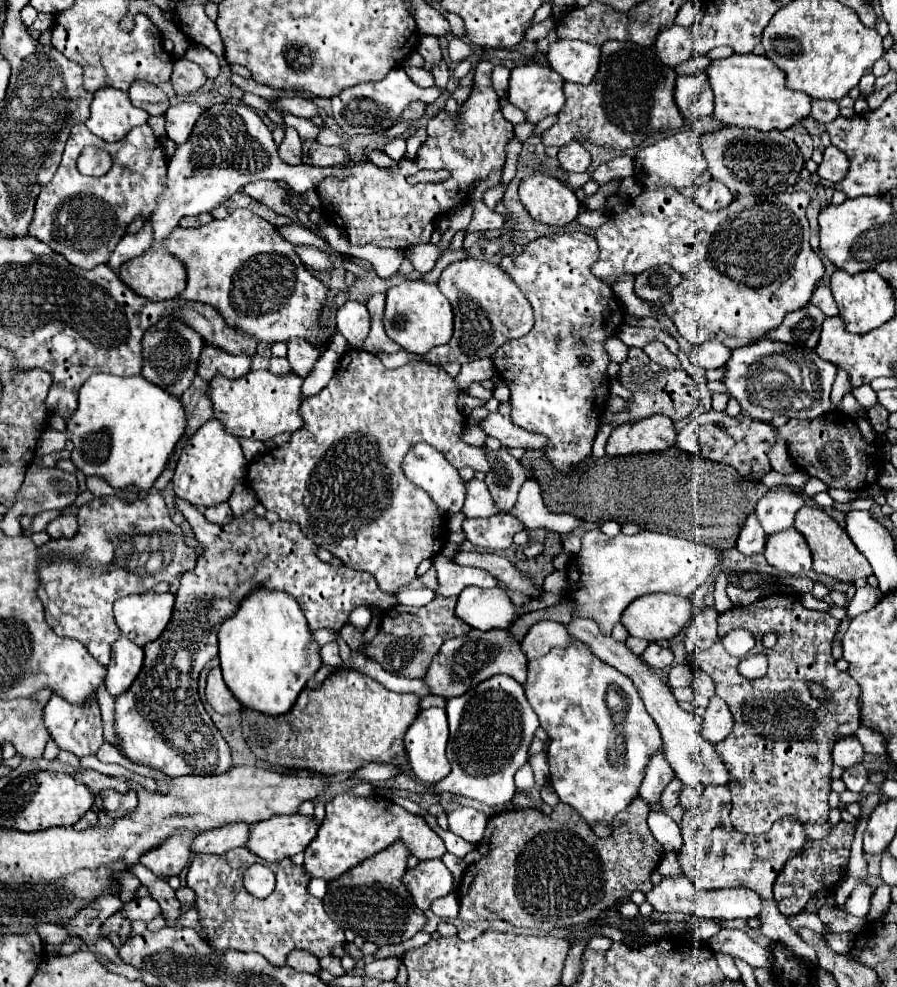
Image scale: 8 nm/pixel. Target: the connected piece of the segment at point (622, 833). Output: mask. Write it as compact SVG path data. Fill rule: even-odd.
M641 797L633 799L633 803L617 815L613 835L607 839L599 839L565 803L557 803L549 815L527 807L501 811L489 817L485 835L475 845L475 849L481 853L481 859L465 869L459 885L459 917L463 921L503 919L515 927L531 927L541 931L551 931L555 927L575 929L583 927L583 923L593 923L607 909L623 899L629 899L635 889L649 893L653 887L651 873L659 865L665 851L649 831L647 815L649 805L641 801Z

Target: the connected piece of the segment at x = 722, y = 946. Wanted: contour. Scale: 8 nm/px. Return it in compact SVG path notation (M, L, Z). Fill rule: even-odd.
M721 927L719 933L715 933L709 939L709 945L711 945L711 949L715 953L723 953L723 955L729 955L729 957L739 957L745 963L749 963L751 967L771 969L771 965L773 965L773 957L769 953L769 949L761 947L759 943L755 943L741 929Z

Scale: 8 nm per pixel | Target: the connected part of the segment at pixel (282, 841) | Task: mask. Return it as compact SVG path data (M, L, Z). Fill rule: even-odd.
M275 815L253 825L247 849L267 861L281 861L301 853L315 839L319 825L313 815Z

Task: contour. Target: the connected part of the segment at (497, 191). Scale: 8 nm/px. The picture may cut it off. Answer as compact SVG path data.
M495 185L493 189L489 189L489 193L483 195L483 203L485 203L489 209L495 209L495 205L503 199L503 193L505 193L505 187Z

